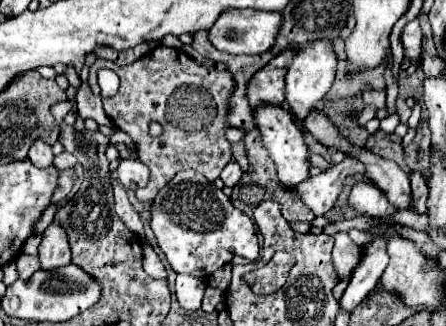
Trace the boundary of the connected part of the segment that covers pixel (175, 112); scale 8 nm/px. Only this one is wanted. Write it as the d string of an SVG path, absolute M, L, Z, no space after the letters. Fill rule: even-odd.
M158 45L142 59L124 67L116 65L114 61L98 57L90 67L88 77L88 83L96 95L100 95L96 73L102 67L116 71L120 77L118 93L114 97L102 99L106 115L118 129L126 131L142 151L152 149L152 153L140 153L140 161L146 163L152 171L148 185L136 191L136 197L140 201L152 201L154 195L164 187L164 183L168 183L178 171L184 169L194 169L206 175L206 179L214 181L220 175L222 167L230 159L234 159L230 141L224 137L228 97L234 89L234 81L228 71L206 69L184 51ZM168 97L170 97L170 121L168 121ZM150 121L158 121L164 125L162 137L150 139L148 135Z

